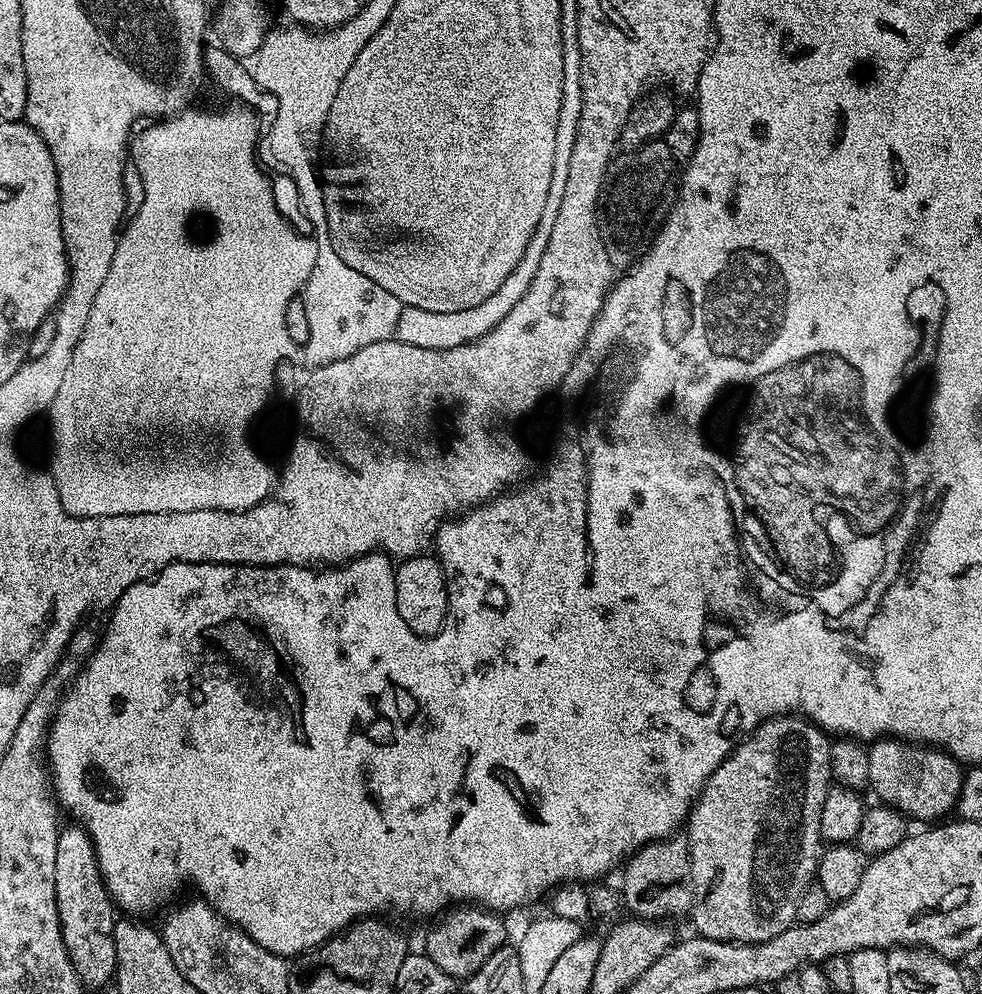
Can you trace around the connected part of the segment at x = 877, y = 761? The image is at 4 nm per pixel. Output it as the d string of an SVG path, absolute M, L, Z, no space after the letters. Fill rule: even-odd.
M885 738L875 741L868 748L868 761L870 792L876 795L875 799L879 803L896 808L900 815L909 821L943 821L948 816L947 812L951 813L960 800L960 791L966 775L965 769L959 760L955 760L946 752L941 752L939 748L925 746L920 742Z

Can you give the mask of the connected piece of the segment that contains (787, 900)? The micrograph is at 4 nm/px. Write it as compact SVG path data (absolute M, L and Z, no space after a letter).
M803 715L773 716L743 737L710 774L686 821L692 867L690 921L701 937L726 943L766 943L794 924L800 896L813 883L822 853L822 802L833 783L831 749L824 729Z

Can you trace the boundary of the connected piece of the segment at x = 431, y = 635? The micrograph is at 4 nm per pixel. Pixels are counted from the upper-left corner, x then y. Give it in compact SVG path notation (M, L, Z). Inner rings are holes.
M434 551L420 552L417 556L405 556L399 559L392 566L392 608L396 608L396 617L400 619L400 624L404 624L404 628L408 628L411 636L416 636L416 640L440 640L440 636L444 636L445 630L448 628L448 616L452 616L452 575L448 572L448 567L442 563L442 554Z

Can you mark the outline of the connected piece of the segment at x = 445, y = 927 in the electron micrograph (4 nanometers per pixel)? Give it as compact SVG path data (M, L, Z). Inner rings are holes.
M460 906L449 911L441 924L436 924L424 940L423 951L438 970L451 976L473 976L490 958L490 954L505 947L508 928L501 917L491 910L481 910L476 906ZM449 915L449 916L448 916ZM448 916L448 917L447 917Z

